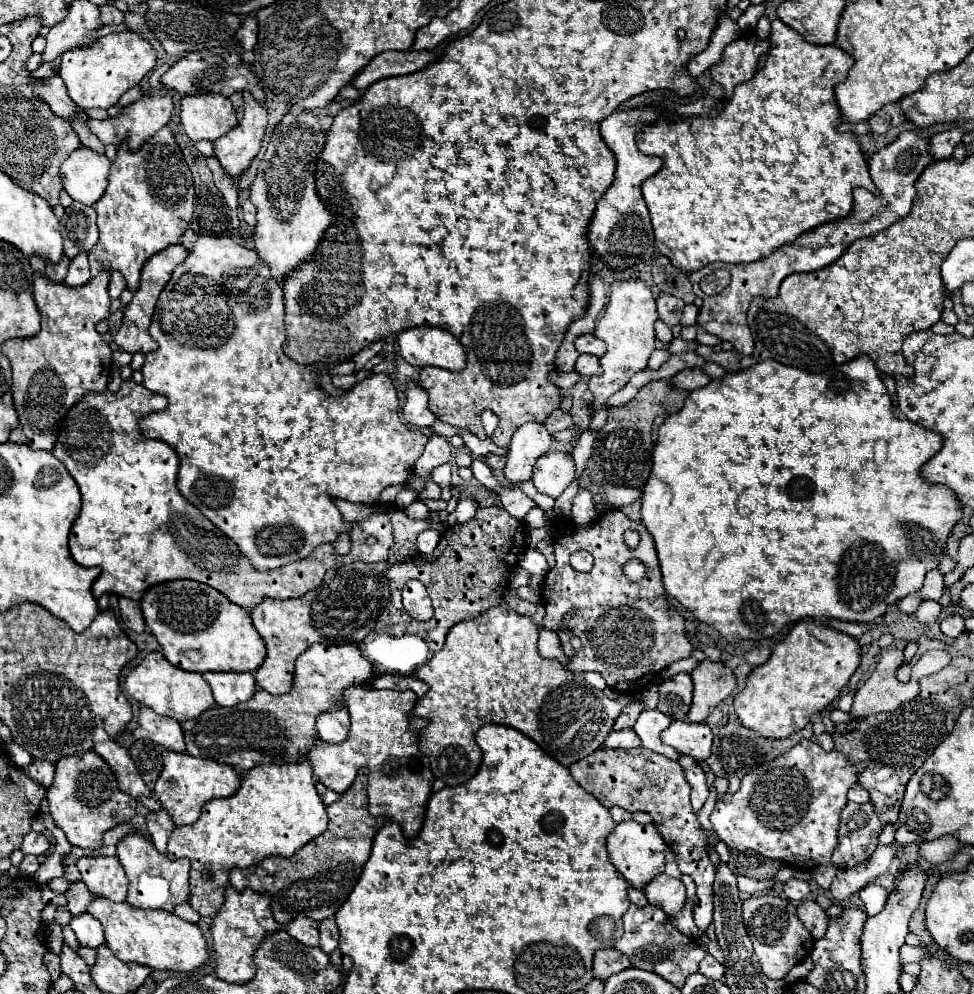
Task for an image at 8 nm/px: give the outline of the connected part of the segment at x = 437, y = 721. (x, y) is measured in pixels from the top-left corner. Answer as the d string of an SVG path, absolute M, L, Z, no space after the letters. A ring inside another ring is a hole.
M498 605L476 619L454 625L448 631L444 647L416 671L416 677L430 685L428 693L418 699L414 713L428 719L428 725L422 729L420 751L430 759L434 777L442 779L446 785L460 785L472 779L482 763L476 731L488 723L500 723L522 731L564 767L570 767L604 745L604 739L612 731L624 707L632 703L632 697L620 695L618 699L608 699L602 691L590 687L582 673L566 671L556 659L542 659L536 643L538 627L532 623L532 619L516 613L508 605Z

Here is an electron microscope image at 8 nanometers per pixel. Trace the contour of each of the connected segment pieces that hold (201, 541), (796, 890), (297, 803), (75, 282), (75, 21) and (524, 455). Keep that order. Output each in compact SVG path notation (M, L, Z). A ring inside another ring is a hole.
M132 379L124 381L118 393L110 393L110 391L104 391L104 393L88 393L86 399L84 399L82 403L78 403L78 405L74 405L74 407L70 409L70 413L68 413L68 417L66 417L66 421L64 421L64 427L66 427L66 429L60 431L58 441L56 441L56 447L52 449L52 455L58 457L58 459L64 463L64 467L66 467L68 473L74 477L74 481L78 483L80 493L82 493L82 511L80 511L78 519L74 521L74 527L72 527L72 533L70 533L70 553L72 553L72 559L74 559L78 565L82 565L82 567L100 567L100 569L102 569L102 573L100 573L100 577L94 581L94 589L92 589L96 599L100 599L104 593L114 593L114 595L118 595L118 597L130 597L130 599L134 599L134 601L140 601L148 587L166 583L166 581L170 581L170 579L172 579L172 581L176 581L176 579L194 579L194 581L200 581L200 583L206 583L206 585L214 587L214 589L220 591L224 597L228 597L232 603L238 603L240 607L252 611L252 609L254 609L258 603L262 603L262 599L266 599L266 597L272 597L272 599L302 597L304 593L316 589L316 587L322 583L322 577L324 577L324 573L326 573L330 567L340 567L342 563L354 563L354 561L360 561L360 559L362 559L364 563L378 563L378 561L386 561L386 559L388 559L388 551L390 551L390 547L394 545L394 535L392 535L392 525L390 525L390 519L388 519L388 509L390 509L390 507L388 507L388 505L382 505L382 507L378 507L378 513L370 515L366 521L356 521L356 523L354 523L354 527L352 527L352 551L350 551L348 555L340 557L340 555L334 553L334 547L332 547L330 543L324 543L324 545L318 545L318 547L314 549L314 553L310 553L310 557L306 557L306 559L302 559L302 561L290 563L290 565L280 567L280 569L274 569L274 571L260 571L260 569L256 569L256 567L252 565L252 561L240 553L238 545L234 545L232 539L228 539L218 527L212 525L210 519L206 519L192 503L188 503L188 501L180 495L180 491L178 491L178 487L176 487L176 473L178 473L178 463L180 463L176 451L174 451L170 445L166 445L164 441L146 439L146 437L142 435L142 431L140 431L140 427L138 427L140 417L150 415L150 413L154 413L154 411L162 411L162 409L166 409L166 405L168 405L168 401L166 401L164 395L152 393L152 391L148 391L144 385L134 383ZM368 537L376 537L376 543L374 543L374 545L368 545L368 541L366 541Z
M790 879L786 885L784 885L784 895L788 899L794 899L794 901L804 901L806 895L810 893L810 887L800 881L800 879Z
M308 759L288 765L258 765L244 775L236 795L208 801L194 825L176 827L168 839L166 855L192 861L188 903L200 915L214 917L222 907L232 867L244 869L268 855L292 857L300 845L322 835L326 825L326 807L316 793Z
M80 253L76 259L72 259L70 269L68 269L68 277L64 279L64 283L70 287L78 287L78 285L86 285L86 281L90 281L88 255Z
M72 1L68 7L68 17L52 27L46 35L46 49L42 51L42 63L54 61L62 53L76 49L76 47L90 47L96 39L84 41L88 33L104 27L100 21L98 5L90 1Z
M526 423L522 425L508 447L504 477L510 483L524 483L532 479L532 469L538 457L546 455L552 445L552 437L542 423Z

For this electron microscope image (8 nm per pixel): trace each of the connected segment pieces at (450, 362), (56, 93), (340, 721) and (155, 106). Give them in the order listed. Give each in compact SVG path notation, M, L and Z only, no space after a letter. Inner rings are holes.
M414 327L398 335L400 355L416 367L440 367L448 371L462 371L466 367L466 353L460 341L440 327Z
M58 75L42 79L40 87L34 87L34 93L38 97L42 97L42 101L46 101L46 105L50 105L54 115L58 115L62 119L72 121L74 113L78 111L74 101L70 101L70 97L66 93L66 85L62 83L62 79Z
M346 707L332 709L330 713L322 713L316 723L318 723L316 729L318 729L320 739L330 745L342 743L348 735L348 729L350 729L350 717L348 717Z
M152 91L150 95L142 95L140 101L128 105L122 109L120 117L108 117L104 121L96 121L96 119L88 119L88 129L102 141L102 145L116 145L120 147L122 141L128 143L130 151L138 151L142 143L146 143L150 137L154 137L154 133L158 133L158 129L166 127L170 117L174 111L174 99L170 91Z

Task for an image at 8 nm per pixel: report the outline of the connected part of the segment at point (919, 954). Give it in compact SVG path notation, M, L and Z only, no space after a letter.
M902 945L900 947L900 969L910 963L910 961L922 961L926 957L932 957L922 945L920 947L910 947L910 945Z

